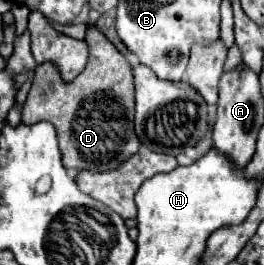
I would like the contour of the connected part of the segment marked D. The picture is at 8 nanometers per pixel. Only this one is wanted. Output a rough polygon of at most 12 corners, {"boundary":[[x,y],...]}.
{"boundary":[[95,26],[71,84],[35,68],[21,122],[51,122],[63,166],[139,150],[129,62]]}

